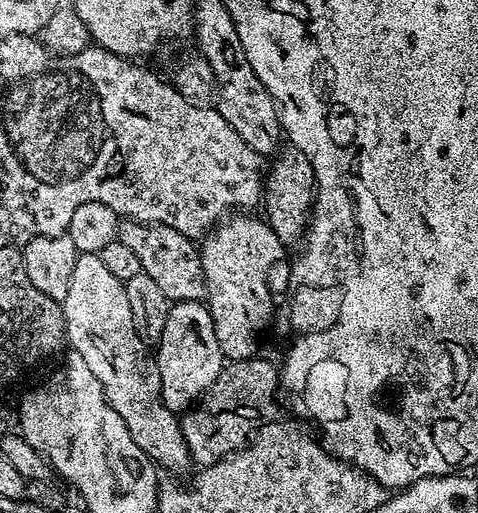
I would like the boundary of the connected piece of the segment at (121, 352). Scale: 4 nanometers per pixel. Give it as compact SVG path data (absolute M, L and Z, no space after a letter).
M80 254L73 265L69 293L61 300L67 326L70 350L85 357L85 365L101 381L101 389L117 409L129 437L151 458L156 468L183 471L192 466L191 454L185 445L180 416L170 411L161 397L161 373L154 354L133 325L129 297L125 297L124 280L113 277L99 255Z

